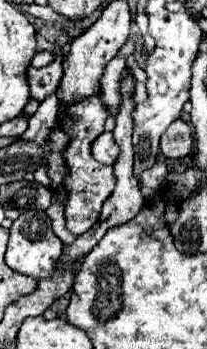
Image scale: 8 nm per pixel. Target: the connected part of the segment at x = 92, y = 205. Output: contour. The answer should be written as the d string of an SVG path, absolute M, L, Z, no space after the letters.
M101 92L93 94L93 98L85 98L77 104L71 104L63 110L59 116L59 128L69 134L69 146L63 150L63 158L67 164L67 176L65 176L65 188L67 188L67 202L65 202L65 218L67 218L67 228L75 234L81 236L87 232L99 218L103 202L109 198L115 186L115 176L113 168L99 164L91 156L91 142L103 134L103 124L109 116L109 108L103 104Z

